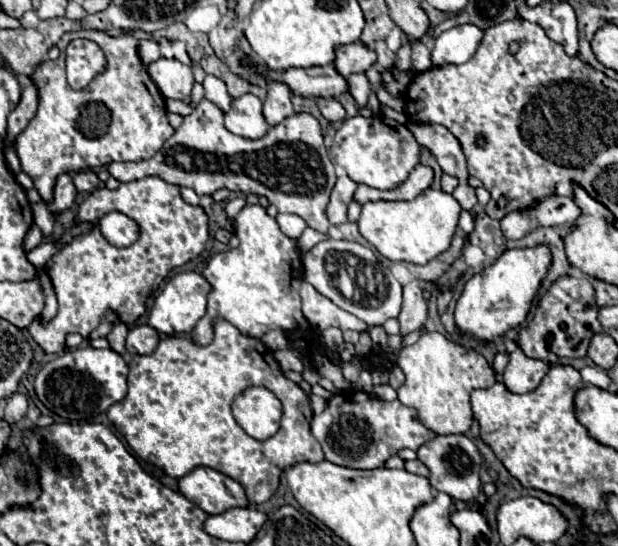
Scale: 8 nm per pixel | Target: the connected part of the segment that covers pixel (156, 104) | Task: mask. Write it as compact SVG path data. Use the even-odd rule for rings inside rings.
M96 30L68 32L60 38L60 58L42 62L32 74L32 80L38 86L40 104L32 122L16 138L16 152L22 170L32 178L44 202L52 202L52 190L62 172L98 168L120 160L148 160L174 134L166 118L164 98L138 56L138 40L130 34L112 38ZM76 38L96 42L108 58L108 70L98 74L92 84L80 92L68 86L64 68L66 46Z

